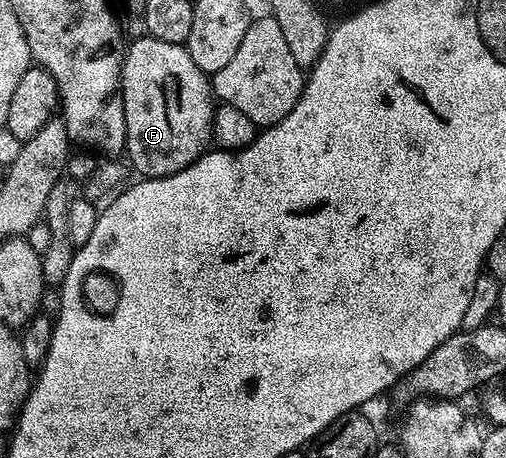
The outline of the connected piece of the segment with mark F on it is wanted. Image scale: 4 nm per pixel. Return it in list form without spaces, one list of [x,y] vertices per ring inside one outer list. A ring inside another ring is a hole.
[[[148,35],[130,40],[121,59],[121,98],[125,116],[127,161],[136,172],[137,169],[141,172],[142,178],[166,177],[183,171],[206,152],[213,136],[215,98],[210,78],[199,71],[199,67],[195,67],[195,59],[191,59],[184,45],[163,43],[163,39]]]

